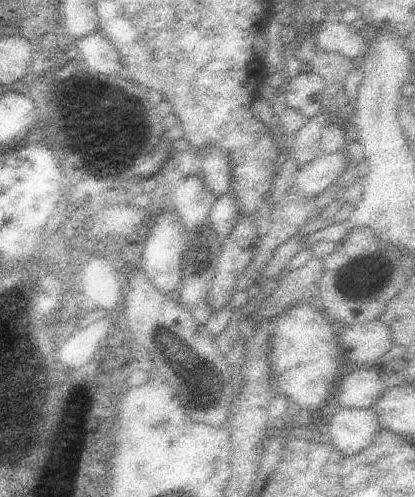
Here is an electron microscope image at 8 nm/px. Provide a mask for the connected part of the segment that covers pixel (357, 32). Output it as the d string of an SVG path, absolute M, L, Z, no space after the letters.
M351 20L346 23L324 23L316 45L326 49L326 51L338 51L342 55L349 57L351 60L364 55L366 51L366 39L364 39L363 27Z

